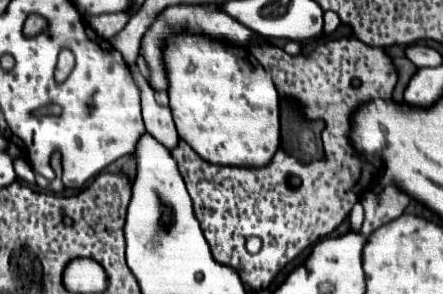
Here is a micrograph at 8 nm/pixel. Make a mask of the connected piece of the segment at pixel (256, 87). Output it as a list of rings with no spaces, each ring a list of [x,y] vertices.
[[[180,33],[164,47],[168,99],[180,139],[216,165],[266,167],[280,149],[280,97],[268,71],[246,47]]]

